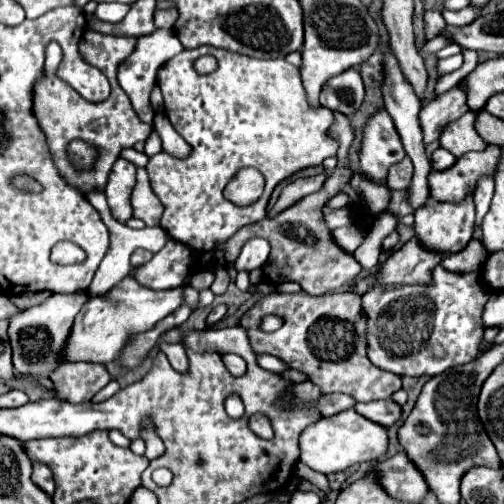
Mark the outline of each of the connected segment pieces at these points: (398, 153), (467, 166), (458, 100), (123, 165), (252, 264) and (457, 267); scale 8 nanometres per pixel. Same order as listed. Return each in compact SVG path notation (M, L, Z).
M384 107L368 117L368 121L362 125L362 135L360 171L368 181L384 185L390 165L406 157L394 121Z
M488 145L484 151L470 151L456 159L450 169L430 171L428 185L430 197L436 201L462 201L474 191L480 175L492 175L496 161L500 159L500 147Z
M452 87L444 95L432 99L428 105L420 109L420 127L424 135L424 145L438 141L442 129L468 111L466 97L462 87Z
M126 159L116 161L108 175L104 193L106 193L106 199L108 199L114 219L120 223L126 223L132 217L130 193L132 193L134 183L136 183L136 167Z
M252 238L241 249L240 255L234 263L237 272L246 270L251 272L261 268L269 259L270 244L263 238Z
M470 239L468 245L452 255L446 255L442 259L444 269L452 269L458 273L468 273L468 269L480 269L488 259L488 251L478 239Z

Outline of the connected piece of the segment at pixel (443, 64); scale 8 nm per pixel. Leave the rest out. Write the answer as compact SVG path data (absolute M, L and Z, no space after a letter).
M458 53L458 55L454 55L454 57L448 57L448 59L438 61L438 75L442 77L442 75L446 75L446 73L452 73L452 71L460 69L460 67L462 67L462 63L464 63L462 53Z

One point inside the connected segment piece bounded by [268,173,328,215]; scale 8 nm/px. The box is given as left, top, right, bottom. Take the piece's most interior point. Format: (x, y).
(298, 188)

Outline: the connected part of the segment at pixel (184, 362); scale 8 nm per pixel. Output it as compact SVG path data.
M162 340L160 344L160 350L166 353L170 365L176 369L176 371L186 371L188 369L188 359L186 359L186 349L182 343L167 343Z

